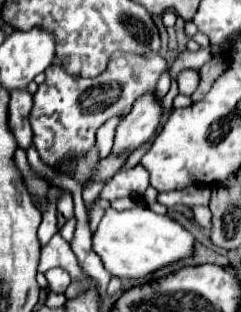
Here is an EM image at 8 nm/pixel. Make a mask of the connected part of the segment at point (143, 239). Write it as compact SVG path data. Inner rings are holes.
M135 206L123 212L109 208L93 236L93 250L111 276L141 280L173 262L193 258L195 240L179 222L169 216L159 216L149 208Z

